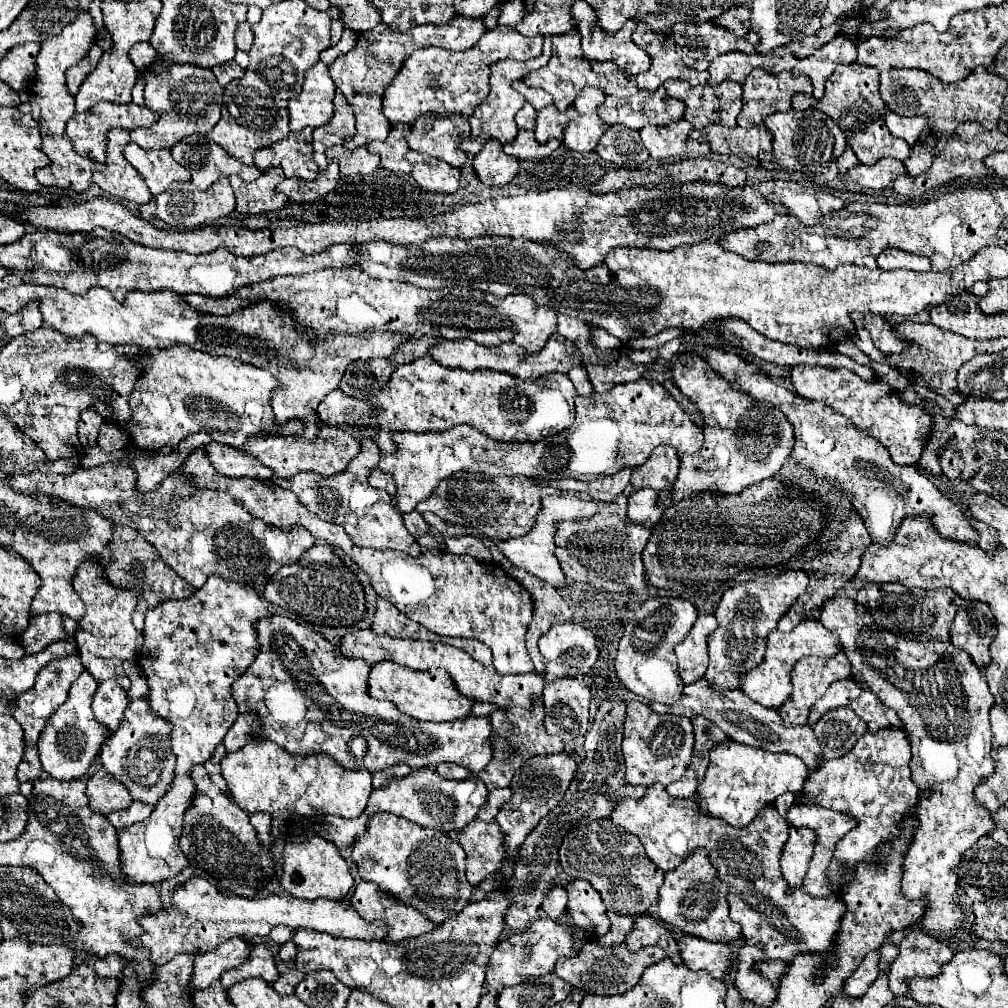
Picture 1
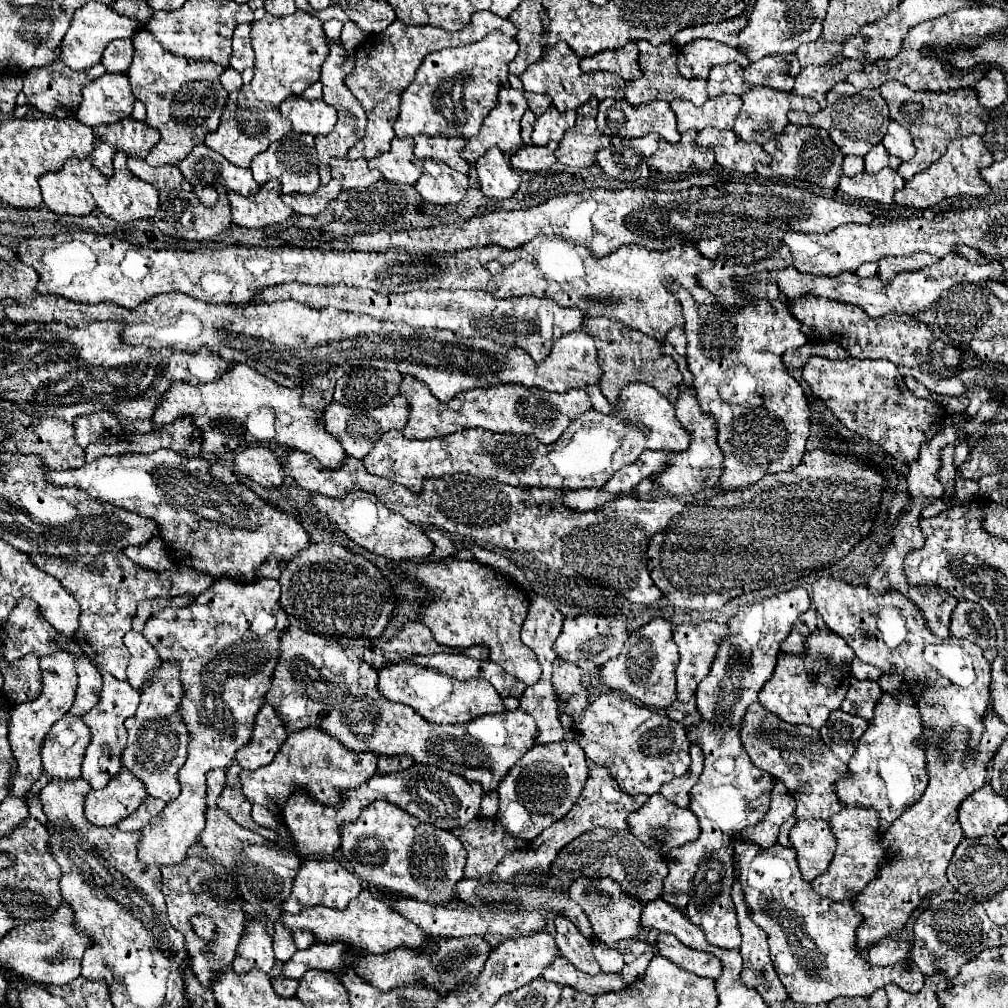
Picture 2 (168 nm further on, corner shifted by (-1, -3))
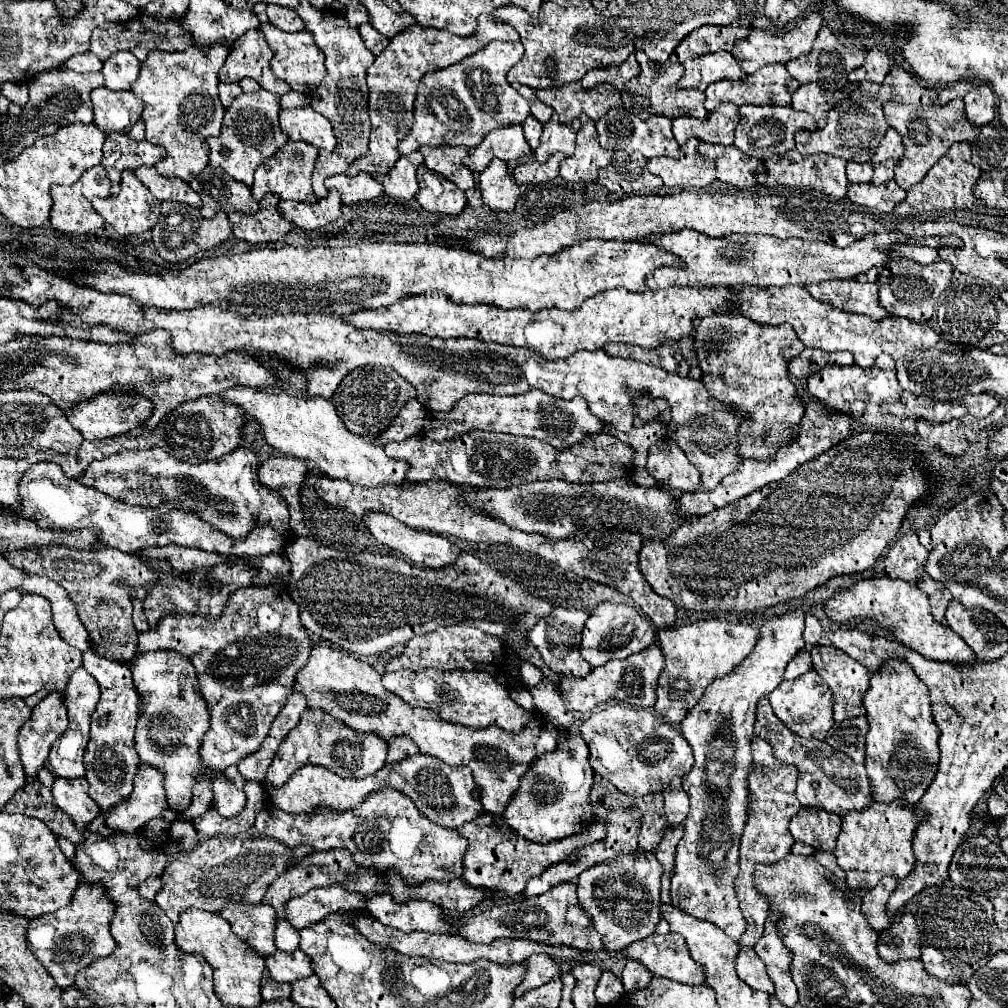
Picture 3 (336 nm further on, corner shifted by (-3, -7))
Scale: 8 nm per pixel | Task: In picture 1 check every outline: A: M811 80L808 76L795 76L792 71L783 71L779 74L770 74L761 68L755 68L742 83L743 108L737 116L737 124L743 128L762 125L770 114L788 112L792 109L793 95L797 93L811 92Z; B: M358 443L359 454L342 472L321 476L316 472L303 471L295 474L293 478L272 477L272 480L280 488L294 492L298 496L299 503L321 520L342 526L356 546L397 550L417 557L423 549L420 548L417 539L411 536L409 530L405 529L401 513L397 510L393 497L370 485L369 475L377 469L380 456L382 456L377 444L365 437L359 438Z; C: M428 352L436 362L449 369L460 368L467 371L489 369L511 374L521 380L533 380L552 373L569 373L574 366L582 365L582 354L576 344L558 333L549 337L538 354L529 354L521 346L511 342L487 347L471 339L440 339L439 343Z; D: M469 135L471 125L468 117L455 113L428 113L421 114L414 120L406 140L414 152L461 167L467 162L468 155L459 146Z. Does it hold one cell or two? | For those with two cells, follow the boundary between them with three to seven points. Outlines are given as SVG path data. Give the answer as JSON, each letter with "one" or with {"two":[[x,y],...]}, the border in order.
{"A":"one","B":"one","C":"one","D":"one"}

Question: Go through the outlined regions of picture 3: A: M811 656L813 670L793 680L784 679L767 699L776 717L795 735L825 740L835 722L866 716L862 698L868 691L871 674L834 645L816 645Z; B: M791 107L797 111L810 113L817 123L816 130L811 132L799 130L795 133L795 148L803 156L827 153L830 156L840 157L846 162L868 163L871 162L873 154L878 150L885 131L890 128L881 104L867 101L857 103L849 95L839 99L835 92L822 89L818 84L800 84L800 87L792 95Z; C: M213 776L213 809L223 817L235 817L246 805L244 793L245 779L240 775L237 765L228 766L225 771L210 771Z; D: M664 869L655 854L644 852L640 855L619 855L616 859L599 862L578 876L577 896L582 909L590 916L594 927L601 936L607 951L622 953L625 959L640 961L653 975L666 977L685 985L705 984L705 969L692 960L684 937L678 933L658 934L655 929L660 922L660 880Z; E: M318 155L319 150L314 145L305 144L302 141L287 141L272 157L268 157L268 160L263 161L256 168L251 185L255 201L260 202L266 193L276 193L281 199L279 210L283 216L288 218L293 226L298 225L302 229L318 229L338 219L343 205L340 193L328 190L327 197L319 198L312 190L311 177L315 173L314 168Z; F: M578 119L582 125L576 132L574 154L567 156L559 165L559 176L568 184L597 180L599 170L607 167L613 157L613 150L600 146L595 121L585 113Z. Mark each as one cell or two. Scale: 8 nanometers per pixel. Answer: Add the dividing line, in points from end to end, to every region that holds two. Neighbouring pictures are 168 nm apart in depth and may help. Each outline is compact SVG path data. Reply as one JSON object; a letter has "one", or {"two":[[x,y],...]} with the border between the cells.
{"A":{"two":[[813,669],[832,694],[832,718],[835,721]]},"B":{"two":[[838,98],[827,113],[825,124],[821,128],[817,128]]},"C":{"two":[[224,772],[224,776],[238,789],[242,790]]},"D":{"two":[[654,932],[634,940],[622,952]]},"E":{"two":[[319,198],[310,203],[291,199],[281,200]]},"F":"one"}

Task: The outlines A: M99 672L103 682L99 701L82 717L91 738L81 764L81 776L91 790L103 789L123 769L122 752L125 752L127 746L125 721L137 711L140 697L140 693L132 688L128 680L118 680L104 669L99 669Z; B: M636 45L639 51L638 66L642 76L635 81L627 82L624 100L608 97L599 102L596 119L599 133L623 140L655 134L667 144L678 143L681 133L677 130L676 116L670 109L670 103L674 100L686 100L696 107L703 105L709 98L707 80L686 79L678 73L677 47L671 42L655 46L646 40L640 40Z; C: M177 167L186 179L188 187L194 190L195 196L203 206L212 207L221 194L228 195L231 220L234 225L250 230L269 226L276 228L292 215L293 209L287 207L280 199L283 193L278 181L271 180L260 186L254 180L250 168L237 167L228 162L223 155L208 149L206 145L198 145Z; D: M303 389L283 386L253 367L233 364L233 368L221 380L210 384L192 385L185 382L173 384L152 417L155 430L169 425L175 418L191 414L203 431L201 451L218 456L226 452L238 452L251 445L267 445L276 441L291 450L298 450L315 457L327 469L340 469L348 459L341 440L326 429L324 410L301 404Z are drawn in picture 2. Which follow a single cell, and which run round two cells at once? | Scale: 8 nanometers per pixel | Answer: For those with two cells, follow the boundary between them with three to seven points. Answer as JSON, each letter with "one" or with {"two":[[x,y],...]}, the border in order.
{"A":"one","B":{"two":[[624,100],[634,105],[644,104],[655,99],[666,100],[669,103]]},"C":{"two":[[260,186],[250,196],[244,196],[232,191],[226,193]]},"D":"one"}

